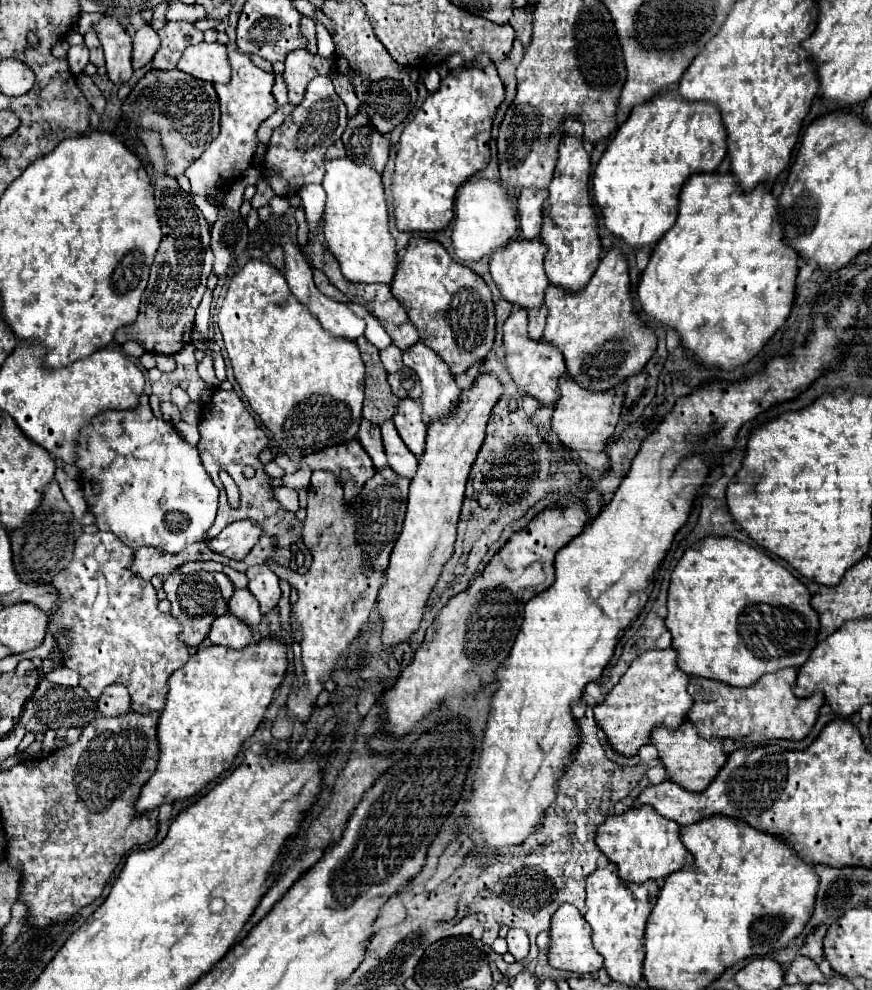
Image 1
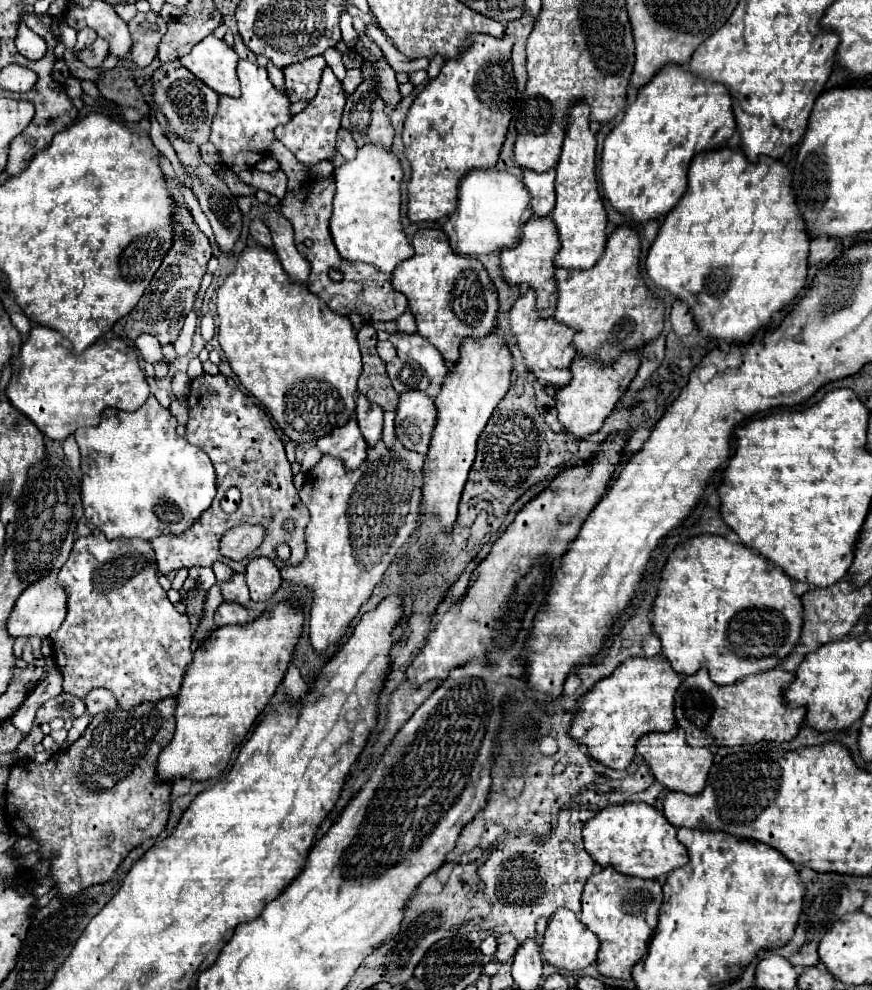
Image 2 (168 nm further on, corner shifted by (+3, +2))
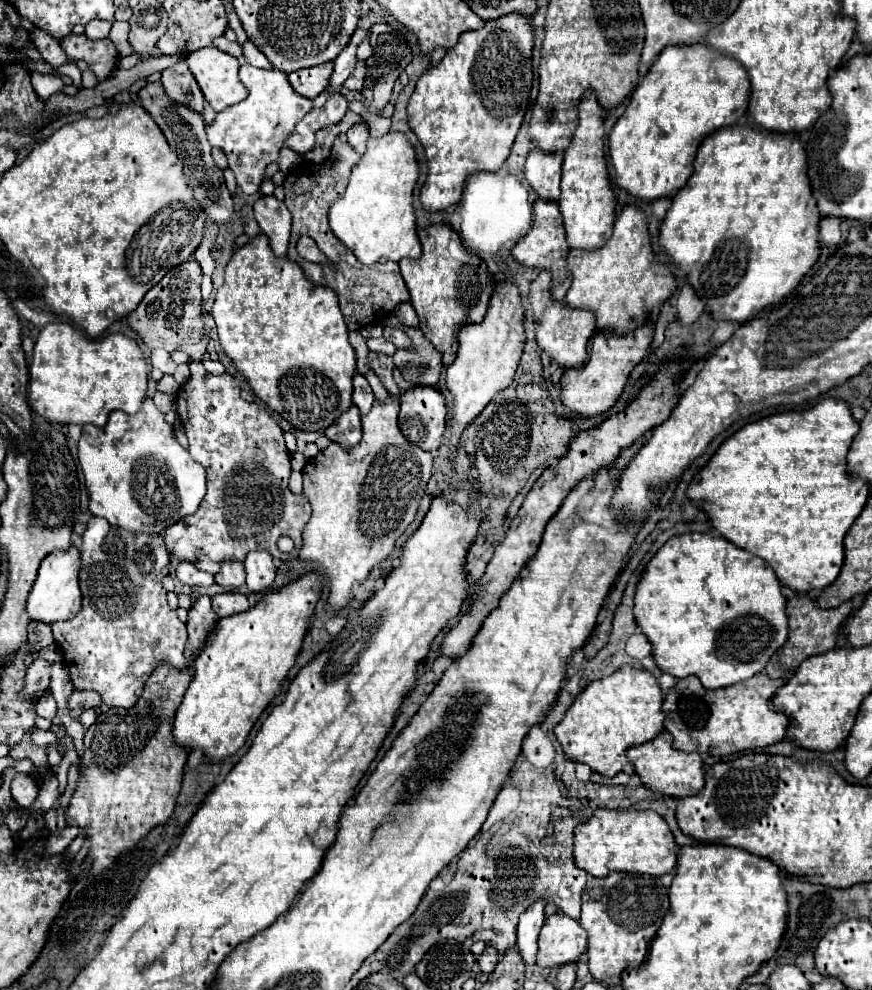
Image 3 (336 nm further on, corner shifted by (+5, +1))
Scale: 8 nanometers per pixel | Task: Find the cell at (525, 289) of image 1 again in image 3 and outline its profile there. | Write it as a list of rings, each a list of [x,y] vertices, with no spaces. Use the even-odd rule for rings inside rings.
[[[537,198],[533,204],[533,226],[527,232],[527,236],[521,238],[513,246],[511,256],[515,258],[515,262],[519,262],[525,268],[549,270],[551,272],[551,298],[563,300],[569,286],[571,286],[571,274],[567,272],[567,266],[565,266],[567,254],[569,254],[569,246],[566,242],[563,220],[559,218],[559,206],[555,206],[555,202],[547,202],[547,200]]]

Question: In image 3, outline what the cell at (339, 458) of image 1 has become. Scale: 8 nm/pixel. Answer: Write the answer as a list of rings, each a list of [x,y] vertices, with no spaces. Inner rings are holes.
[[[353,404],[345,414],[341,414],[341,418],[337,418],[327,430],[325,436],[329,440],[333,440],[339,446],[345,446],[347,450],[355,444],[361,442],[361,414],[357,410],[357,406]]]

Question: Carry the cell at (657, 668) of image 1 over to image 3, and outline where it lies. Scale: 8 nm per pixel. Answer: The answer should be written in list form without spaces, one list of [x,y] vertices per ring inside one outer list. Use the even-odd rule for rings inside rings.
[[[623,666],[607,678],[591,682],[555,726],[555,736],[567,758],[587,764],[593,772],[615,776],[629,762],[625,750],[653,740],[663,730],[663,690],[645,668]]]

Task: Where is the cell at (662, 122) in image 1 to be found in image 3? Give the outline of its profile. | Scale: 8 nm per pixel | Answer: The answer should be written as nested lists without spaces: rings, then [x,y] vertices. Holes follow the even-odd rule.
[[[705,44],[667,46],[655,60],[655,66],[651,66],[647,76],[637,84],[625,114],[615,122],[609,134],[609,156],[617,186],[645,202],[673,198],[693,172],[693,158],[699,144],[715,130],[735,126],[747,114],[747,96],[749,78],[739,62],[719,52],[715,54],[715,50]]]

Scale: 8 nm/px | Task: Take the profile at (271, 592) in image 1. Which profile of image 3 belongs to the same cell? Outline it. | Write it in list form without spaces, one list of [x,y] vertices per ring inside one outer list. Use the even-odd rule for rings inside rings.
[[[255,550],[255,552],[247,554],[245,572],[247,572],[247,586],[249,586],[249,590],[259,594],[259,592],[267,590],[271,586],[271,582],[275,580],[277,566],[273,564],[271,554],[267,554],[263,550]]]

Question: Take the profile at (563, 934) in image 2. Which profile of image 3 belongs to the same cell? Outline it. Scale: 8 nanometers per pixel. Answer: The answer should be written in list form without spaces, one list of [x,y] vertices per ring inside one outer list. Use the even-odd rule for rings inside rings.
[[[557,912],[549,916],[541,928],[537,966],[565,966],[577,962],[585,954],[585,950],[587,932],[583,930],[583,926],[577,920]]]

